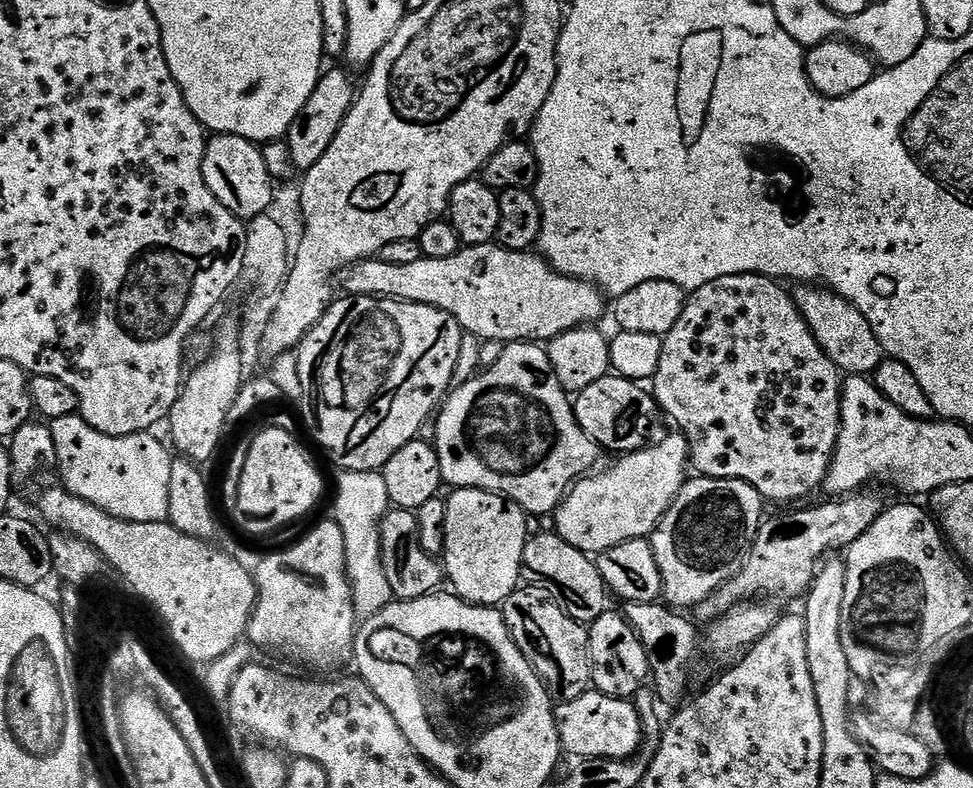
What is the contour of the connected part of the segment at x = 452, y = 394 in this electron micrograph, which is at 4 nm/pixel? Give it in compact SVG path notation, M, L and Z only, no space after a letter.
M508 342L503 348L504 353L489 368L487 365L470 382L449 391L435 417L440 479L452 490L477 488L505 496L533 517L549 515L560 507L572 485L593 471L592 460L602 455L602 449L578 426L573 401L552 373L547 347L536 342Z

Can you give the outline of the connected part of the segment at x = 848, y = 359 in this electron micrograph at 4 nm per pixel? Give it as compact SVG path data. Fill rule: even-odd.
M800 286L795 289L794 299L808 329L822 346L822 350L836 363L841 373L868 376L875 373L886 353L880 347L872 329L872 323L846 298L824 286Z

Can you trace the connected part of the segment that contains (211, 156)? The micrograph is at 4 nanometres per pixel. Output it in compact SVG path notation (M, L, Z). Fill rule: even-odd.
M216 134L204 145L204 157L202 158L202 178L206 178L206 186L226 210L230 210L241 220L247 222L253 216L267 213L274 193L274 181L270 170L266 170L263 151L253 141L241 136L230 136L227 134Z

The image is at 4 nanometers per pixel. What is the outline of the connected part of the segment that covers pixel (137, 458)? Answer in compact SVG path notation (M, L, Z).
M79 414L51 421L54 446L58 450L58 473L70 494L106 510L114 518L130 522L164 522L170 510L170 470L174 459L169 445L152 432L129 436L107 436L87 424Z

